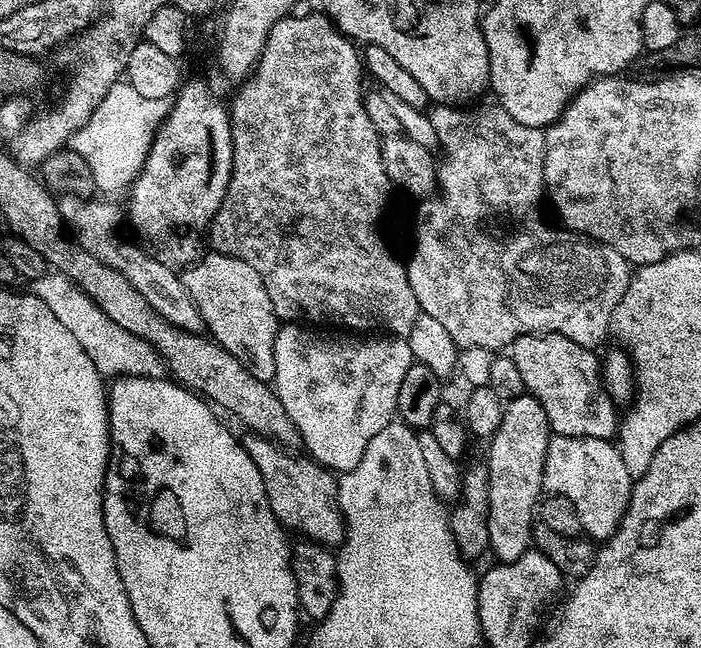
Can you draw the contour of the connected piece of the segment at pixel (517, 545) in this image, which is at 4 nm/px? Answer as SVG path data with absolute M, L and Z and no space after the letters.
M523 394L505 403L502 422L487 445L487 448L489 448L488 457L486 457L488 489L490 490L490 498L488 499L490 542L488 547L491 555L496 555L495 559L501 564L514 562L514 558L520 558L522 554L526 554L533 547L534 517L537 515L537 505L539 505L544 492L546 450L553 435L552 427L548 425L548 419L546 418L546 410L542 410L542 402L538 402L538 398Z

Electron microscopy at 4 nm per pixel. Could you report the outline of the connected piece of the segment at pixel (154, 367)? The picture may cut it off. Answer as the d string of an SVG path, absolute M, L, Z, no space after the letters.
M55 270L49 271L47 275L38 277L37 280L31 281L30 291L33 296L42 298L46 306L50 306L54 318L78 338L82 345L82 350L94 362L100 375L105 378L119 378L121 376L154 376L157 378L165 375L164 360L156 351L150 342L138 338L138 334L130 334L130 330L122 330L99 308L95 302L89 298L79 286L70 278L66 278L60 272Z

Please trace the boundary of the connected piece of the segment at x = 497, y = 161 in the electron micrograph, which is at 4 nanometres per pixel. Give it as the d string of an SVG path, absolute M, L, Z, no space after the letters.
M436 106L431 109L432 125L434 126L434 134L438 134L438 142L440 143L439 151L444 152L444 157L440 156L438 160L438 195L433 194L427 198L421 199L420 204L416 208L416 217L412 220L412 257L407 257L406 267L408 269L408 277L410 278L410 290L414 290L414 298L418 298L418 306L421 312L430 314L430 318L435 318L447 332L450 338L454 338L457 348L467 350L467 348L500 348L496 350L504 350L517 340L520 336L529 336L531 332L553 332L554 334L562 334L566 338L570 338L570 342L578 342L578 346L583 348L599 349L599 344L609 339L610 329L612 327L612 315L618 306L618 302L622 302L622 294L626 294L626 286L632 281L633 269L630 267L628 260L622 258L622 254L618 254L618 250L614 250L614 246L606 246L602 242L592 240L588 236L583 236L577 232L571 232L569 228L557 226L555 223L547 224L540 217L540 199L543 201L546 196L544 187L544 133L534 126L522 126L522 122L514 122L514 118L510 118L510 114L506 114L506 110L499 106L491 106L492 108L476 108L465 110L460 106Z

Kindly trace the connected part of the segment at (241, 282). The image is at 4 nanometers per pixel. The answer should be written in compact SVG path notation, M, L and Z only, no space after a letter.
M209 251L195 264L183 269L182 279L202 314L204 327L211 339L238 358L254 378L274 381L274 338L278 321L274 302L270 302L270 294L266 294L266 286L262 278L258 278L258 270L254 270L254 266L246 266L242 258Z

